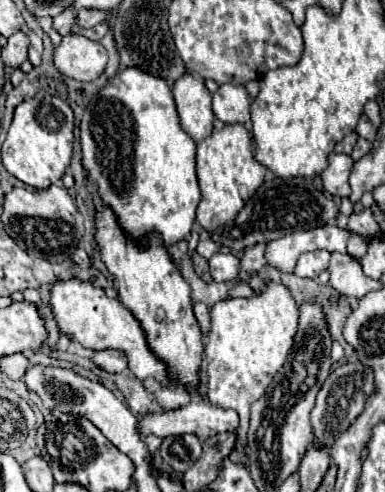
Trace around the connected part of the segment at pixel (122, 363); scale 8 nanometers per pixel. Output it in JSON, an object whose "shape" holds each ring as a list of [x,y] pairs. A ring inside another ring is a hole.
{"shape":[[[100,350],[100,352],[94,352],[92,354],[92,362],[98,368],[102,368],[104,372],[110,372],[110,374],[122,372],[128,366],[124,352],[118,352],[118,350]]]}

